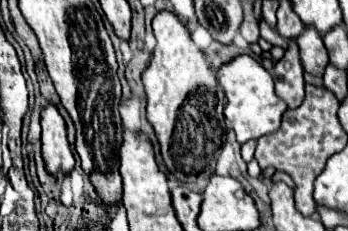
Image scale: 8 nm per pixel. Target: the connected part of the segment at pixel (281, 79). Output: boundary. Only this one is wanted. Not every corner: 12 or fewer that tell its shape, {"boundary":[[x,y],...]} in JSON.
{"boundary":[[296,38],[288,40],[272,76],[288,108],[304,98],[304,72]]}

